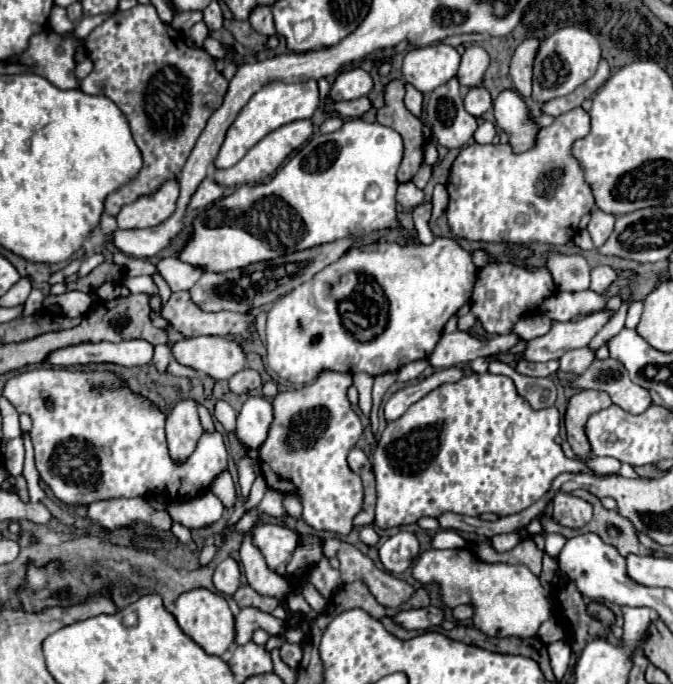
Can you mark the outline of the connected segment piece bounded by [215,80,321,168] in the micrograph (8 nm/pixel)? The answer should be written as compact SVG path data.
M307 80L307 82L299 82L299 84L285 84L285 82L271 82L267 86L263 86L257 94L251 96L251 100L243 106L243 110L239 112L239 116L235 118L235 122L231 124L231 128L227 130L225 142L217 154L215 166L217 168L229 168L233 164L237 164L247 150L251 150L261 138L265 138L269 132L277 130L283 124L295 122L295 120L309 120L313 116L313 112L319 108L319 88L317 88L317 80Z

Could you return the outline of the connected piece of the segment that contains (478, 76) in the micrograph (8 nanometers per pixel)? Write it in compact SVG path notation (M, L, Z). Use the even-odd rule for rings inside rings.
M469 46L461 58L457 80L461 86L479 88L483 84L483 74L489 66L489 54L481 46Z

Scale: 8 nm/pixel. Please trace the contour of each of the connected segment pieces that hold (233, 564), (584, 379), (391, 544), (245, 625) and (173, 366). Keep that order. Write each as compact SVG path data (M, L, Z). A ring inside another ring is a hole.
M225 558L217 568L213 576L213 584L221 594L235 594L235 590L241 586L241 570L237 560Z
M595 358L583 374L573 380L561 380L561 384L575 390L603 390L611 396L613 404L621 406L629 414L643 414L651 404L649 392L631 382L625 366L615 358Z
M405 530L387 538L385 544L379 548L379 558L385 570L389 570L391 574L405 572L415 562L417 556L419 556L419 542L415 534Z
M247 606L239 612L239 616L235 620L237 644L247 644L251 640L253 630L257 630L257 628L269 628L269 636L279 636L279 634L283 634L285 624L283 624L283 620L277 620L275 616L261 612L259 608Z
M171 360L171 362L169 362L169 372L171 372L173 376L187 376L187 378L197 378L197 372L195 372L193 368L189 368L189 366L183 366L183 364L179 364L177 360Z

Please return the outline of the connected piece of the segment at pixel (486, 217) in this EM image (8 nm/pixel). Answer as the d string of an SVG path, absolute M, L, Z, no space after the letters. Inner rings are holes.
M577 108L557 116L551 126L543 128L537 146L525 154L513 154L509 144L471 144L463 148L447 178L451 236L471 242L567 244L575 236L579 220L595 206L593 194L581 178L581 166L571 154L573 142L587 132L589 114Z

